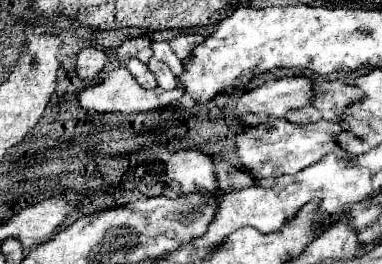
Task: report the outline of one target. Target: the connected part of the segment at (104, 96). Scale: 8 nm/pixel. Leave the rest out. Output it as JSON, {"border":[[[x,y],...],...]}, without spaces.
{"border":[[[119,67],[111,71],[107,77],[97,79],[89,83],[81,93],[79,93],[79,103],[83,109],[93,109],[93,111],[121,111],[121,113],[147,113],[147,111],[159,111],[163,107],[169,107],[173,101],[179,101],[183,95],[183,87],[177,87],[173,91],[163,91],[161,87],[145,91],[139,87],[139,83],[133,79],[133,75],[127,71],[127,67]]]}

